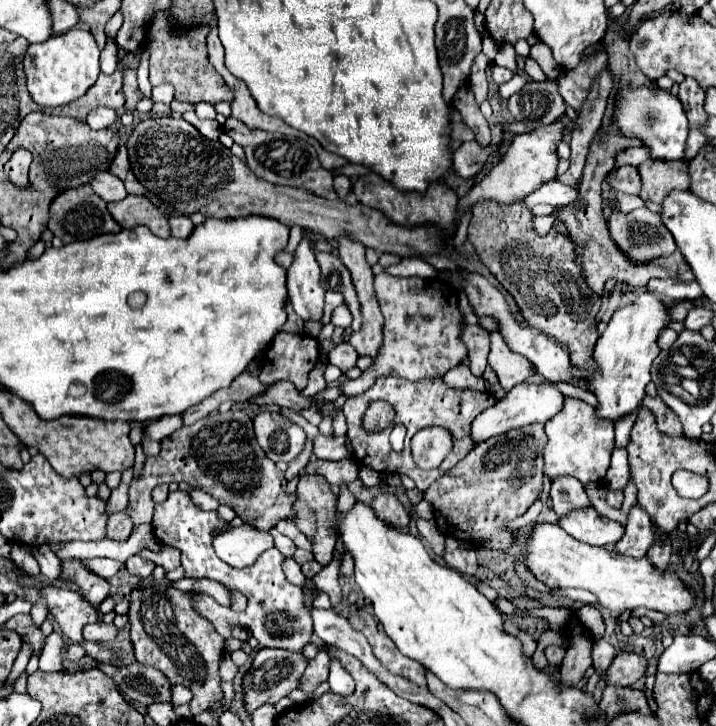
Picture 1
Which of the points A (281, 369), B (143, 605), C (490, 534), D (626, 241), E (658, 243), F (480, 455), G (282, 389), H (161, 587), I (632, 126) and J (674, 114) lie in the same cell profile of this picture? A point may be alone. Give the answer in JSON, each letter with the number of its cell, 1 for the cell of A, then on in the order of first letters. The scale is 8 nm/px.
{"A":1,"B":2,"C":3,"D":4,"E":4,"F":3,"G":5,"H":2,"I":6,"J":6}

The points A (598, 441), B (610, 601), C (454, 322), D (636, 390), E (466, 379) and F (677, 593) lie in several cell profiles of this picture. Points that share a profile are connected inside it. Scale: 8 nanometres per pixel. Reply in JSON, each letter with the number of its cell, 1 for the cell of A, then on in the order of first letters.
{"A":1,"B":2,"C":3,"D":4,"E":5,"F":2}

